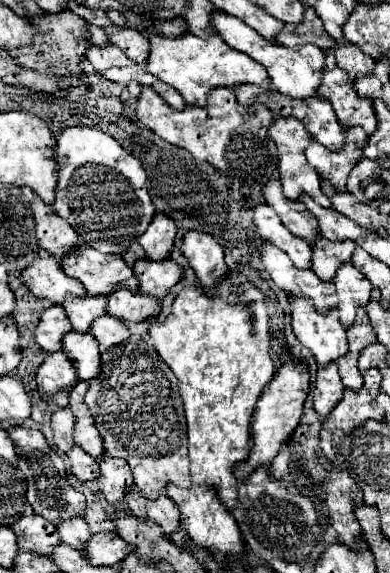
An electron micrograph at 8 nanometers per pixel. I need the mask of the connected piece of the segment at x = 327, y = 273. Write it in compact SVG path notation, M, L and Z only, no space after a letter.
M318 237L314 247L312 247L312 271L322 281L332 281L338 265L350 263L354 249L356 249L354 241L334 243L334 241L328 241L324 237Z

